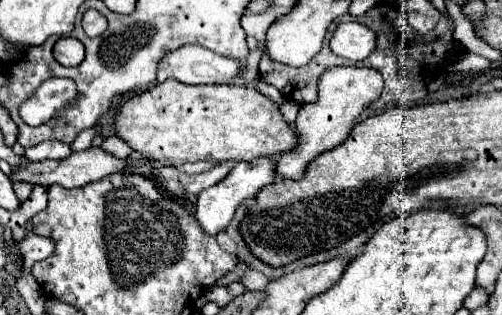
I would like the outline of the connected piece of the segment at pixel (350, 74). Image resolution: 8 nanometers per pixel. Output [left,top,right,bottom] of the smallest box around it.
[275,67,383,179]

